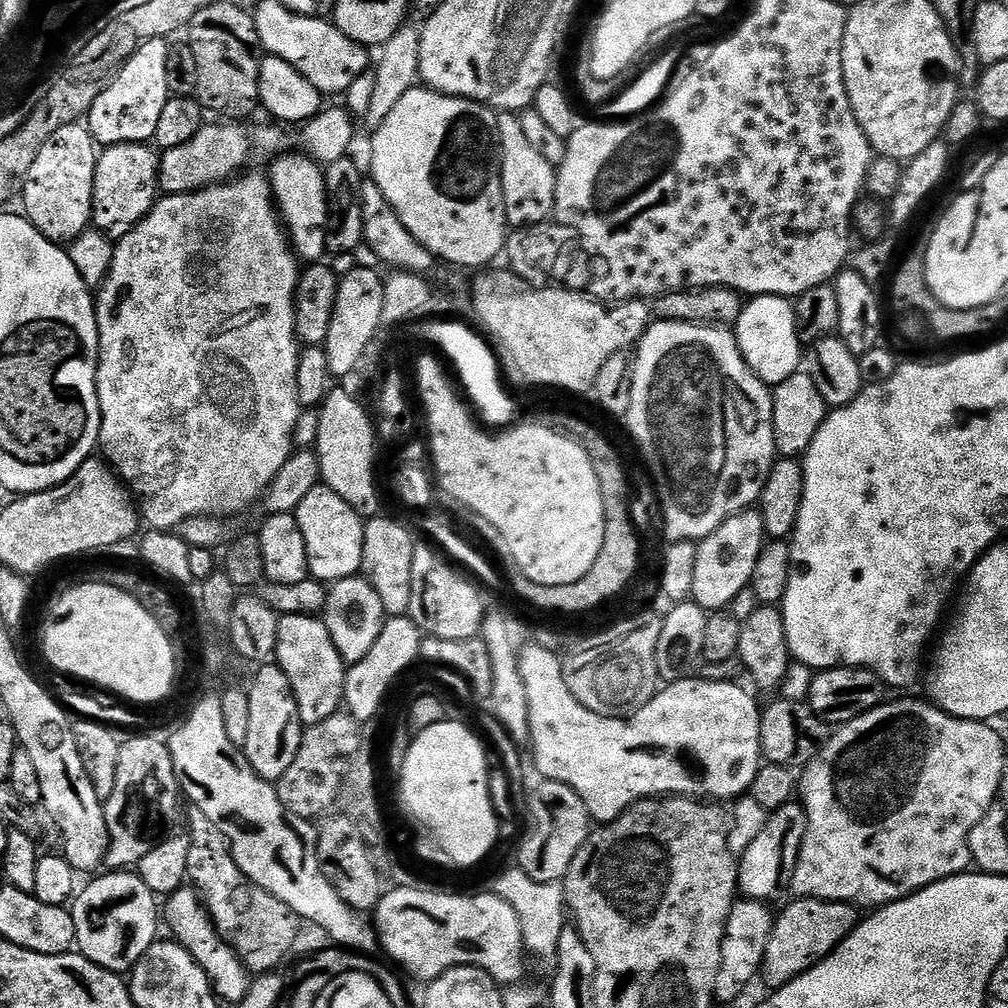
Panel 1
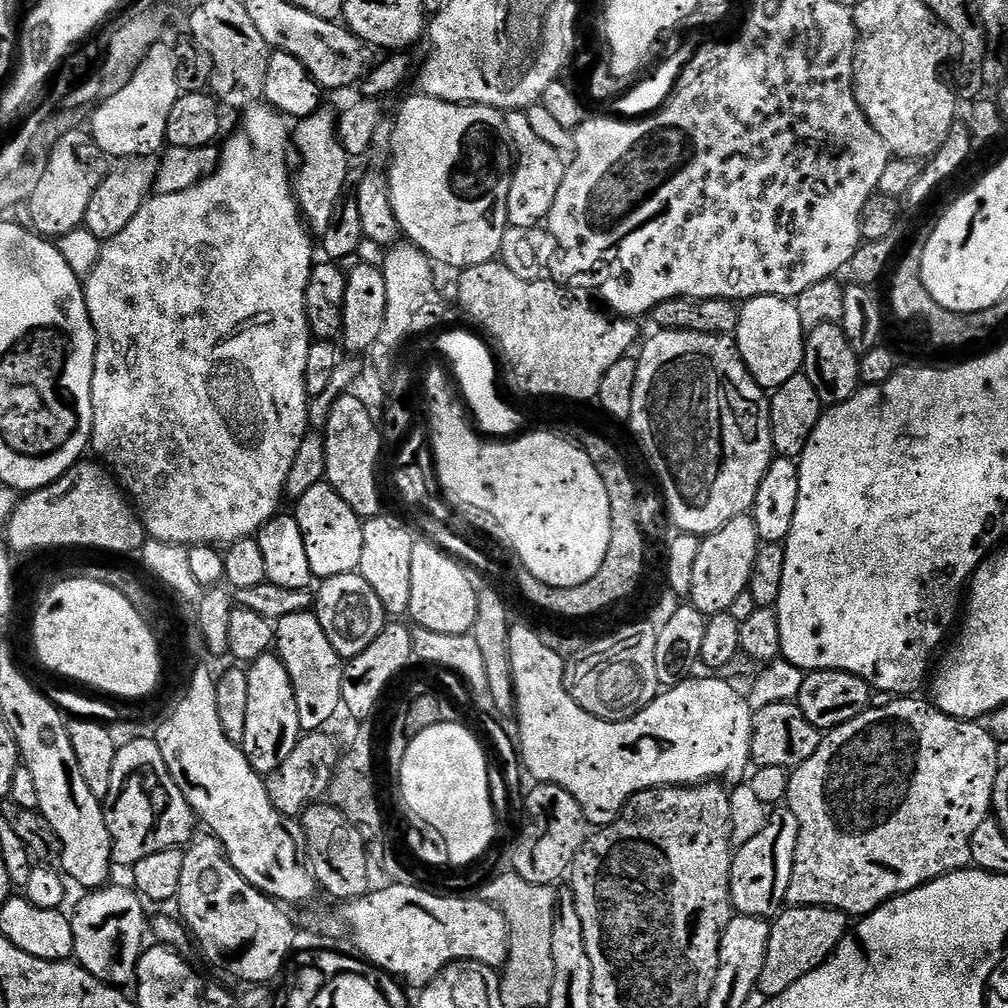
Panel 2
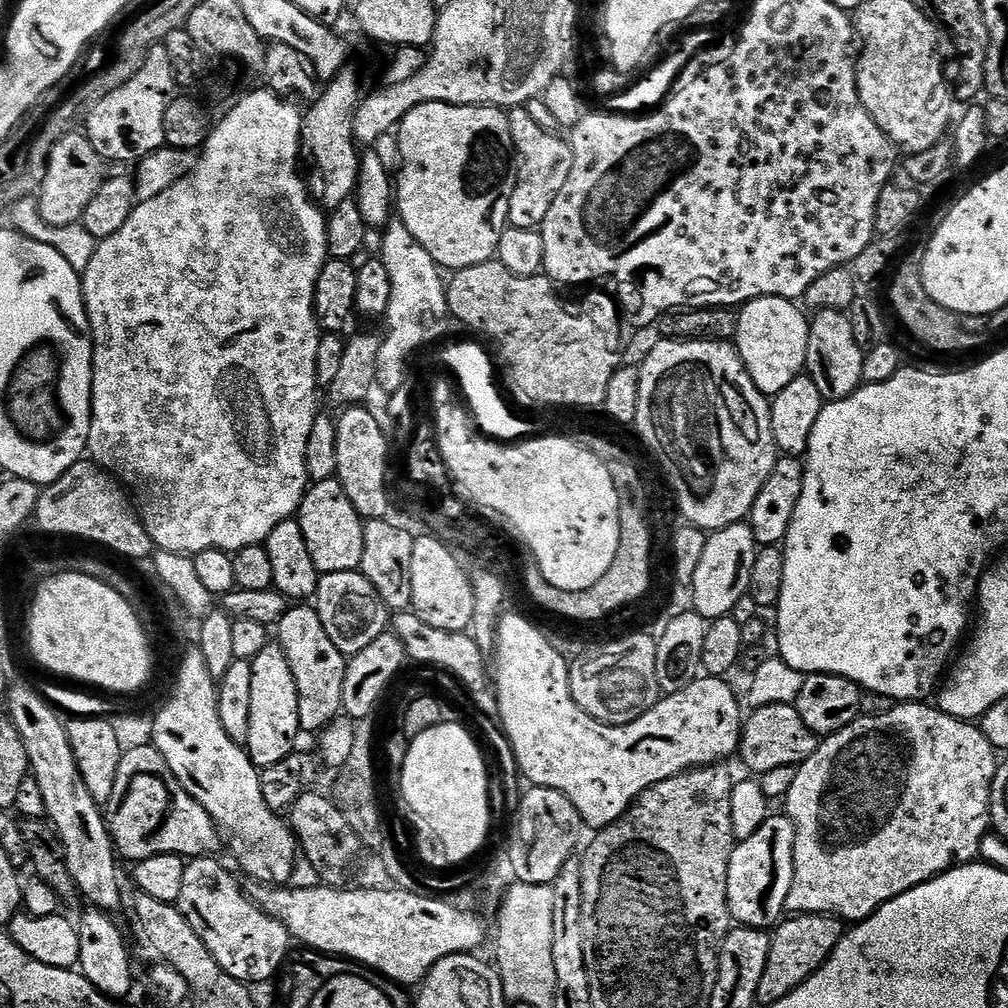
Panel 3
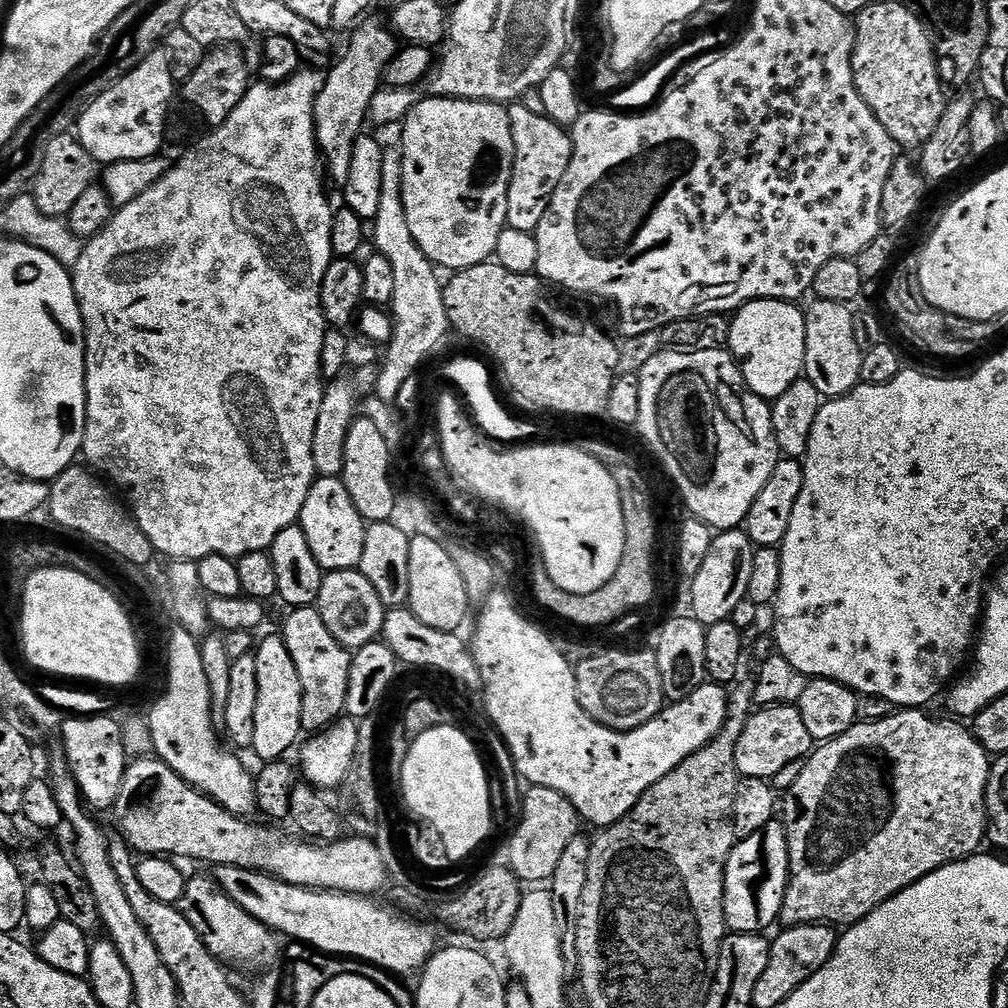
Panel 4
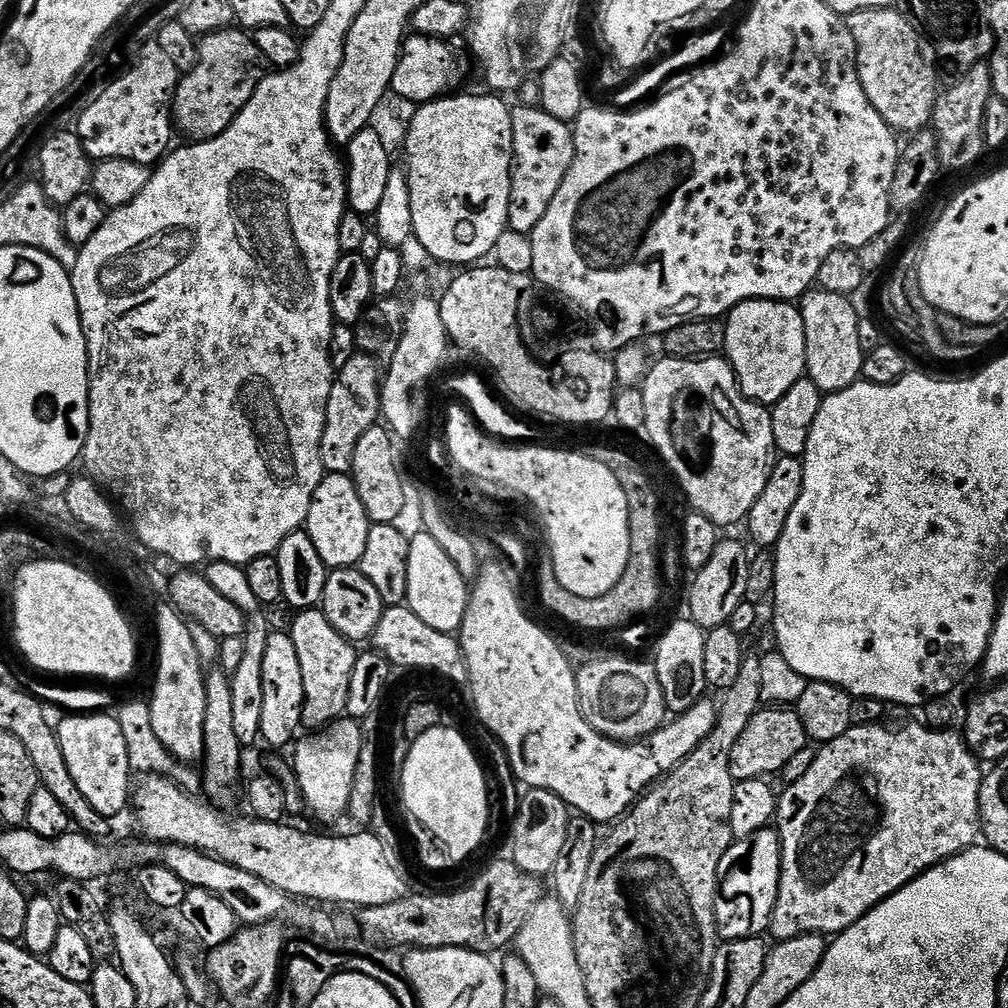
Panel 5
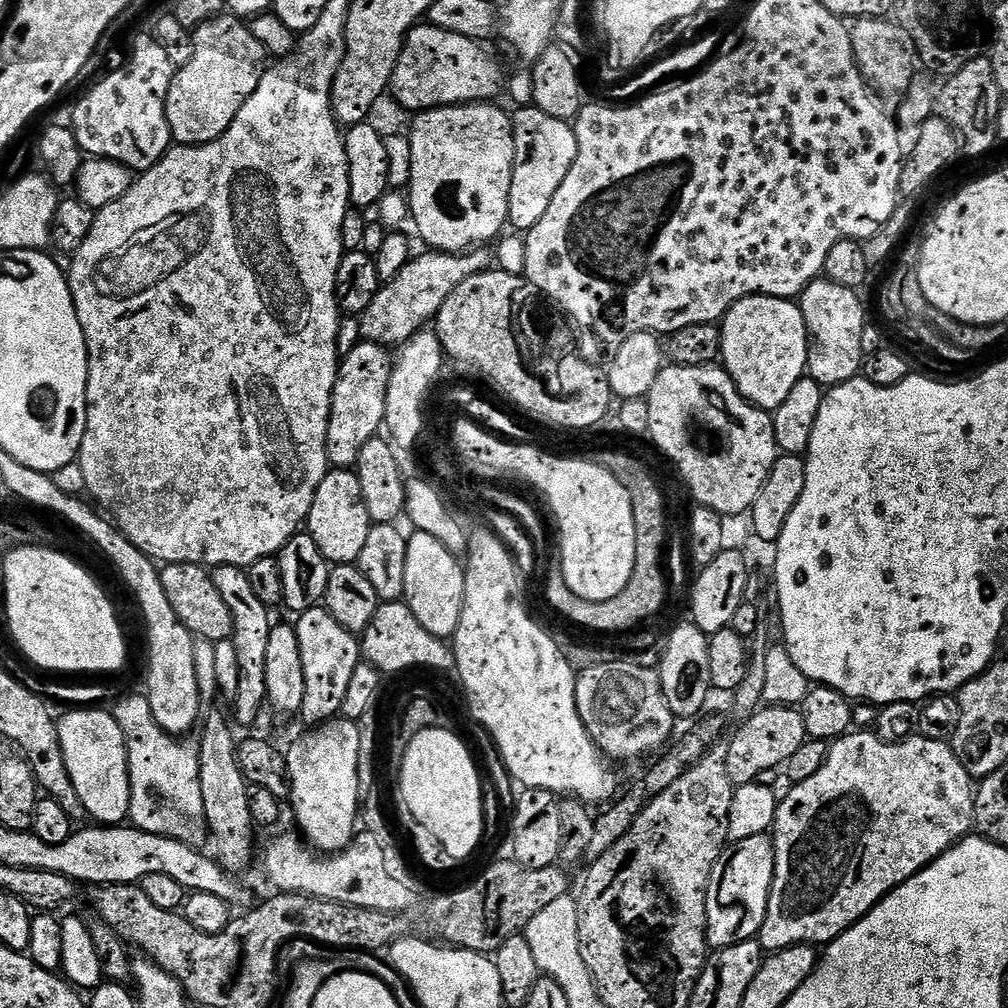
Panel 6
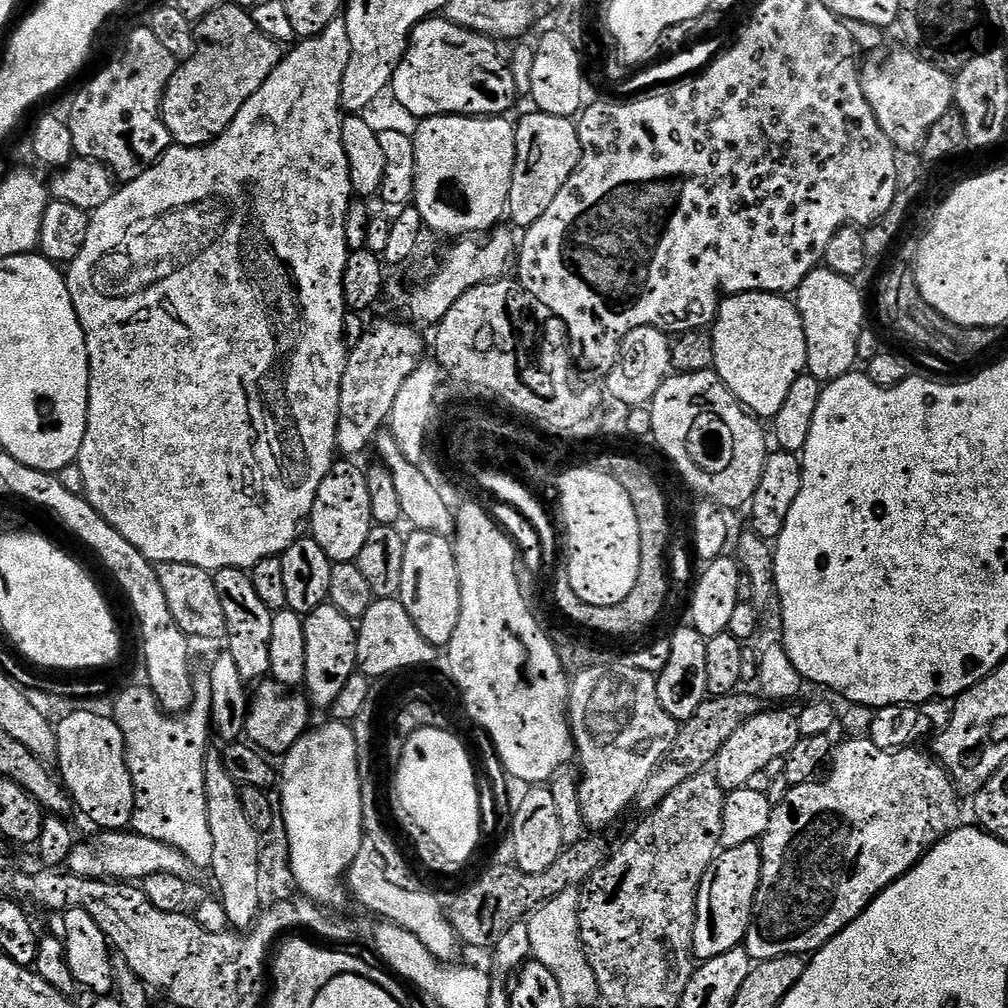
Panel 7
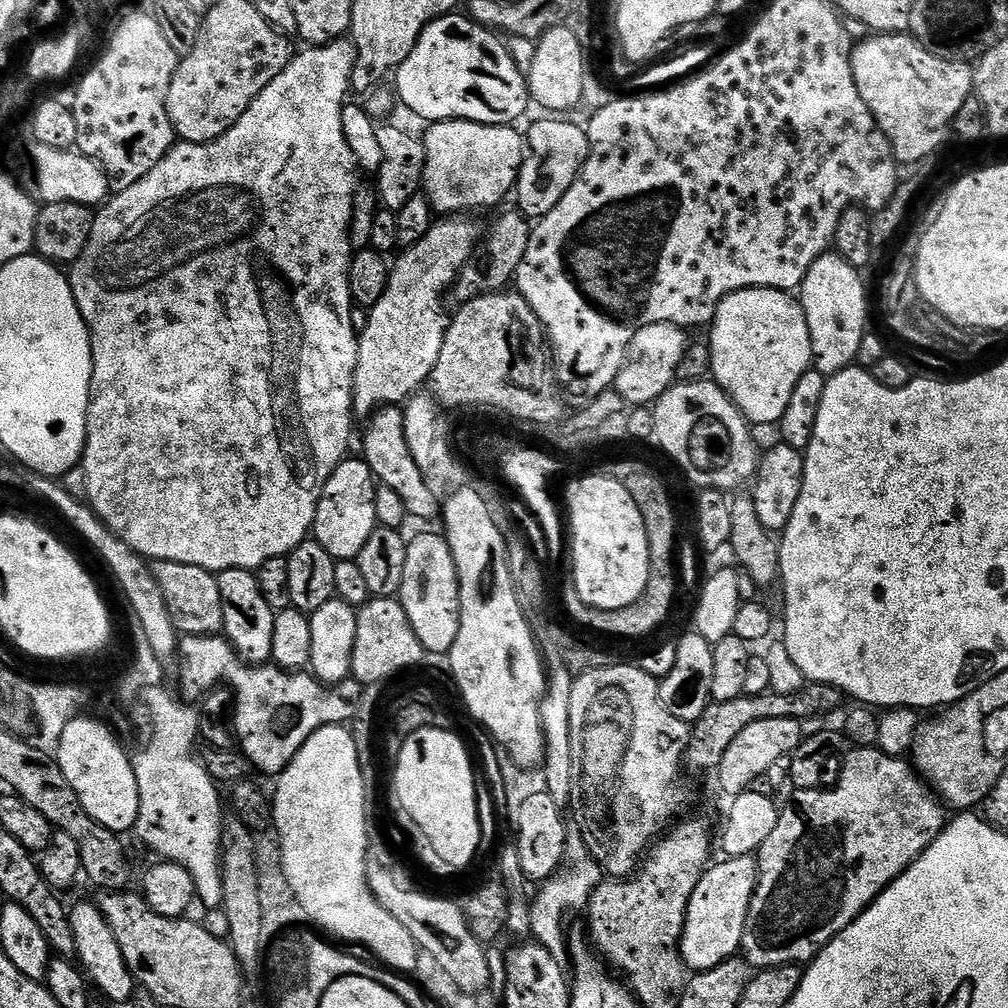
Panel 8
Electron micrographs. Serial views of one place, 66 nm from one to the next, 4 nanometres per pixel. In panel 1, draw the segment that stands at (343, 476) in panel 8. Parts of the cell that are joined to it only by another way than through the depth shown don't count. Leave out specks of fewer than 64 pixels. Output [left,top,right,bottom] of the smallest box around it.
[295,483,365,582]

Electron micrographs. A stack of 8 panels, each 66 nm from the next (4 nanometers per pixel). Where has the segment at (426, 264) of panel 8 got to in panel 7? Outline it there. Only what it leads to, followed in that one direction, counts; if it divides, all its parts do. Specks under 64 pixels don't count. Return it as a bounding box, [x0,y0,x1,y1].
[336,320,424,458]

